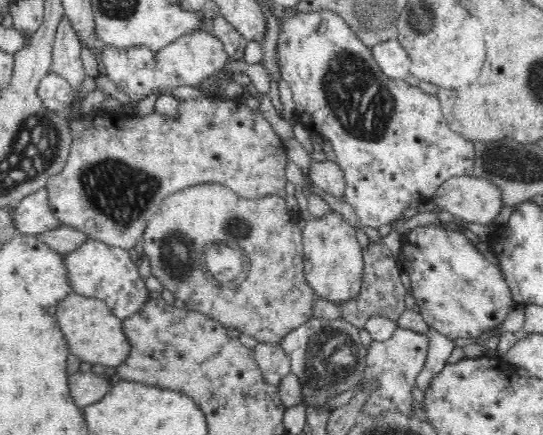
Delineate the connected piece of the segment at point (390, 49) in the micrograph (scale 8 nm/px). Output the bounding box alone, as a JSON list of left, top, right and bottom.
[371,40,411,79]

